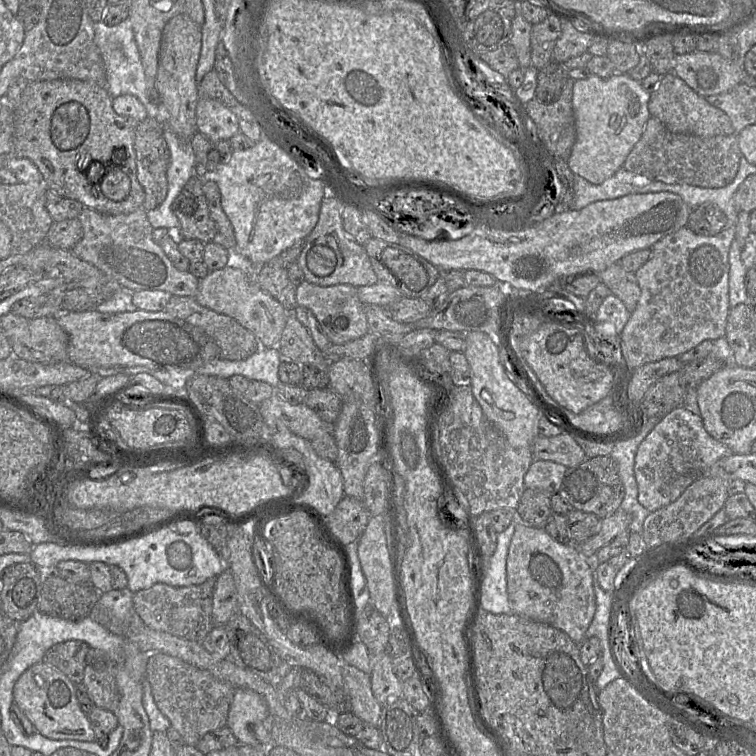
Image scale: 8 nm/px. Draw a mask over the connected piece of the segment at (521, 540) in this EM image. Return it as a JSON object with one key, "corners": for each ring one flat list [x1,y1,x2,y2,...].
{"corners":[[517,524,506,559,507,593,512,613,551,625,566,633,575,643,582,643,596,611,593,571,586,558,573,544,555,541,543,528]]}

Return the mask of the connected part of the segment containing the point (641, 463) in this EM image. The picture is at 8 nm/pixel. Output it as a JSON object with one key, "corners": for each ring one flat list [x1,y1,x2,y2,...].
{"corners":[[678,407,660,419,639,444,634,461,638,502,649,512,674,502,704,471,722,457,733,454,705,430,700,416]]}

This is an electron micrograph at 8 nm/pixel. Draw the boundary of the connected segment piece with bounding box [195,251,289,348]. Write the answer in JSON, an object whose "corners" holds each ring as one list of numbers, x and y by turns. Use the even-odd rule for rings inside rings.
{"corners":[[232,251,226,267,211,271,199,279,195,300,203,307,233,318,252,332,262,347,267,348,277,346,289,313,281,303,256,284,253,267,241,263]]}

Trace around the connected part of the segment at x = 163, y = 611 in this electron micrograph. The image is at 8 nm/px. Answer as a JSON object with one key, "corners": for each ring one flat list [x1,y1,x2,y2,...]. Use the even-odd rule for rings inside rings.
{"corners":[[210,578,199,585,173,587,163,583,134,593,133,606,143,623,156,631,202,643,215,627,212,619,213,591,216,578]]}

